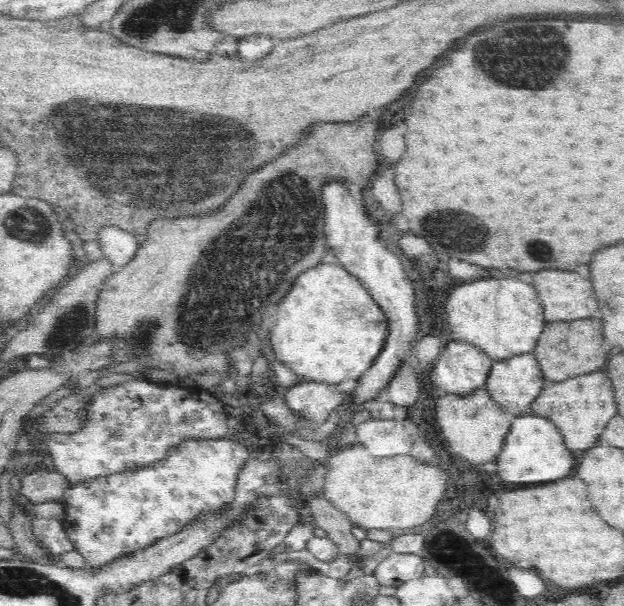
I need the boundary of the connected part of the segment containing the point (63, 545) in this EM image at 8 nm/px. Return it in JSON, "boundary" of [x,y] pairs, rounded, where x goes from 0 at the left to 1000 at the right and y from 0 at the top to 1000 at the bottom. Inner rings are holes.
{"boundary":[[[61,853],[53,855],[50,865],[54,884],[67,908],[90,917],[119,906],[119,894],[109,891],[99,861],[87,855]]]}

